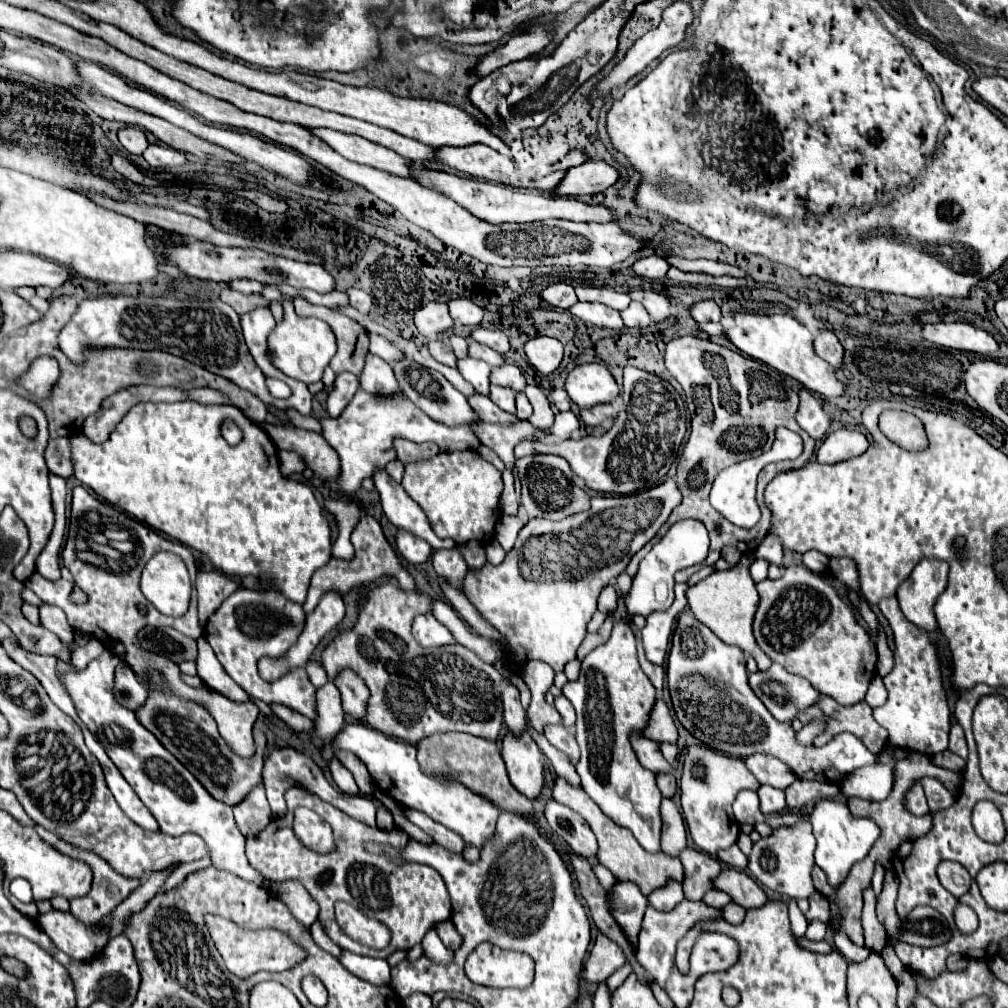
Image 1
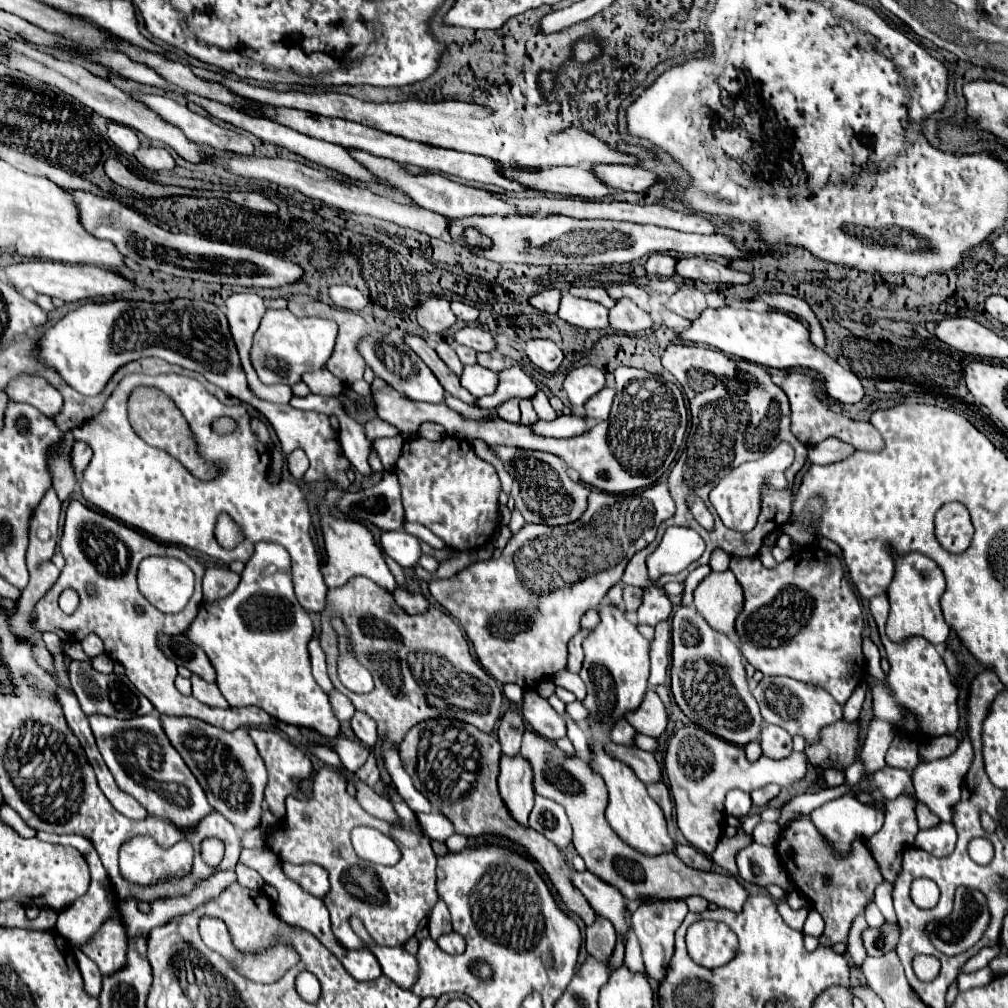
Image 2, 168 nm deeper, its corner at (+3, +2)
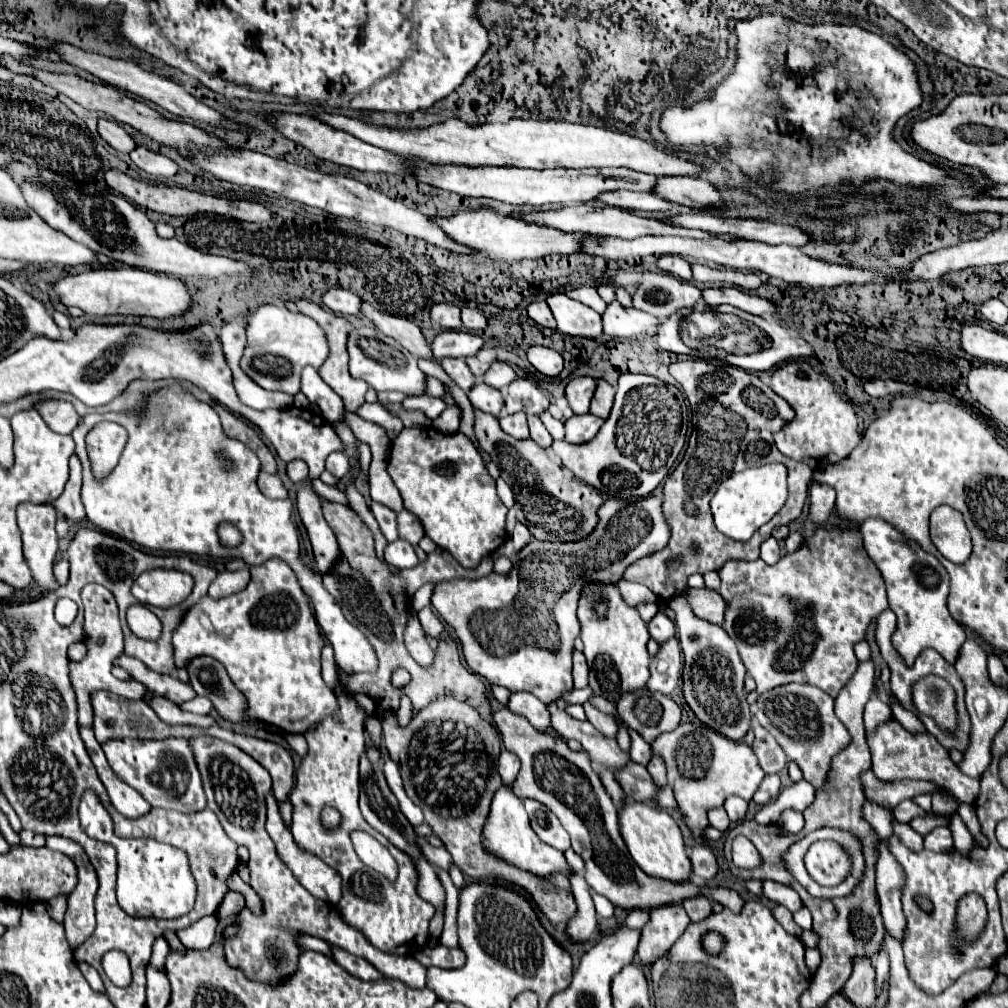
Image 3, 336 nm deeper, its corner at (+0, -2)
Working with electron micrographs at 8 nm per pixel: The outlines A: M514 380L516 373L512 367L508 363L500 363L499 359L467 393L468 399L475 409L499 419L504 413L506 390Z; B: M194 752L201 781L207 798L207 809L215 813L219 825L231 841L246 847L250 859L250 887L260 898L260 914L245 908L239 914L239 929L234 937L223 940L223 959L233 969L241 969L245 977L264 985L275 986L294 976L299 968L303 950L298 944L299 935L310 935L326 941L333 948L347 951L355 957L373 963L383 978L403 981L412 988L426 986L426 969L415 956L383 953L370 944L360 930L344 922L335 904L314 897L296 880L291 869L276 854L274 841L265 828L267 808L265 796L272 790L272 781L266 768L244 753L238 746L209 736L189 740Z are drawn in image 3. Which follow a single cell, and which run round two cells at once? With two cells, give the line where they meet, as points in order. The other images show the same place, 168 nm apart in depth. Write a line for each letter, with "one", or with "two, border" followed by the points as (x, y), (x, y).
A: two, border (480, 380), (492, 387), (504, 393)
B: one

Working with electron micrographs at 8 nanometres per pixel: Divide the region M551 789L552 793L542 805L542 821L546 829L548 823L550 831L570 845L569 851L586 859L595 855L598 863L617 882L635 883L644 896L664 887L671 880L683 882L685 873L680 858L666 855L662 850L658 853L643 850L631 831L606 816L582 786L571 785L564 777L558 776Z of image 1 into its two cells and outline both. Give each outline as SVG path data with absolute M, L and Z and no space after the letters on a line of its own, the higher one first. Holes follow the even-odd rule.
M558 776L554 780L551 789L552 793L549 797L554 798L555 801L562 803L562 805L566 805L566 807L570 807L588 823L597 839L596 859L598 859L600 865L605 867L605 870L608 870L617 879L617 882L635 883L644 896L650 895L650 892L654 892L658 888L664 887L671 880L683 882L685 873L680 858L666 855L662 850L658 853L643 850L634 838L634 835L631 834L631 831L618 826L610 817L606 816L598 803L595 803L584 792L582 786L576 787L571 785L564 777Z
M548 796L542 805L542 821L547 829L570 845L569 851L588 859L597 853L597 839L588 823L570 807Z

